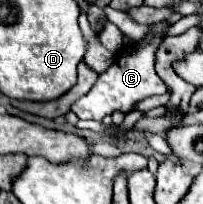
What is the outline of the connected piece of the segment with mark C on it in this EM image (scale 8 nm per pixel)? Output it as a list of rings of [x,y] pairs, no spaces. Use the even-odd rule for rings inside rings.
[[[158,22],[150,28],[150,32],[138,44],[134,44],[132,48],[130,46],[122,48],[116,54],[110,68],[98,76],[92,90],[72,104],[72,112],[80,120],[102,120],[106,114],[112,114],[114,110],[130,112],[138,100],[144,100],[154,94],[164,94],[168,88],[154,70],[154,54],[156,54],[156,48],[160,46],[160,42],[166,38],[164,30],[168,30],[168,28],[170,28],[168,22]]]

